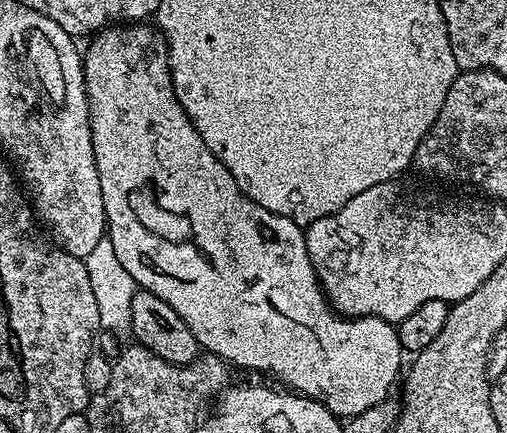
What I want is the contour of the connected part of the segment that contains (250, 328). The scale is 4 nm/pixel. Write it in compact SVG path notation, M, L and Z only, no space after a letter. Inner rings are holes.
M120 25L115 29L105 29L91 40L93 43L89 45L88 51L86 47L82 55L90 129L94 141L94 161L98 165L98 185L102 185L102 205L107 219L106 238L114 245L118 261L122 261L126 273L134 277L137 288L154 293L154 297L162 297L162 301L166 301L166 305L170 305L170 309L174 309L174 313L178 313L178 317L186 321L190 333L194 333L207 354L216 355L233 368L269 371L280 382L277 384L283 385L289 392L324 403L326 409L337 417L351 417L385 402L389 398L388 390L400 371L400 355L402 356L395 326L373 315L354 319L333 311L314 273L314 265L310 261L310 253L304 240L305 228L290 221L290 217L282 217L278 213L270 213L270 209L262 209L262 205L250 201L250 197L246 197L242 189L238 189L238 181L234 181L234 177L230 177L230 169L226 169L226 165L222 165L222 161L218 161L218 157L210 153L206 141L202 141L198 129L190 121L174 93L172 73L168 70L168 42L159 30L144 26L148 25Z

